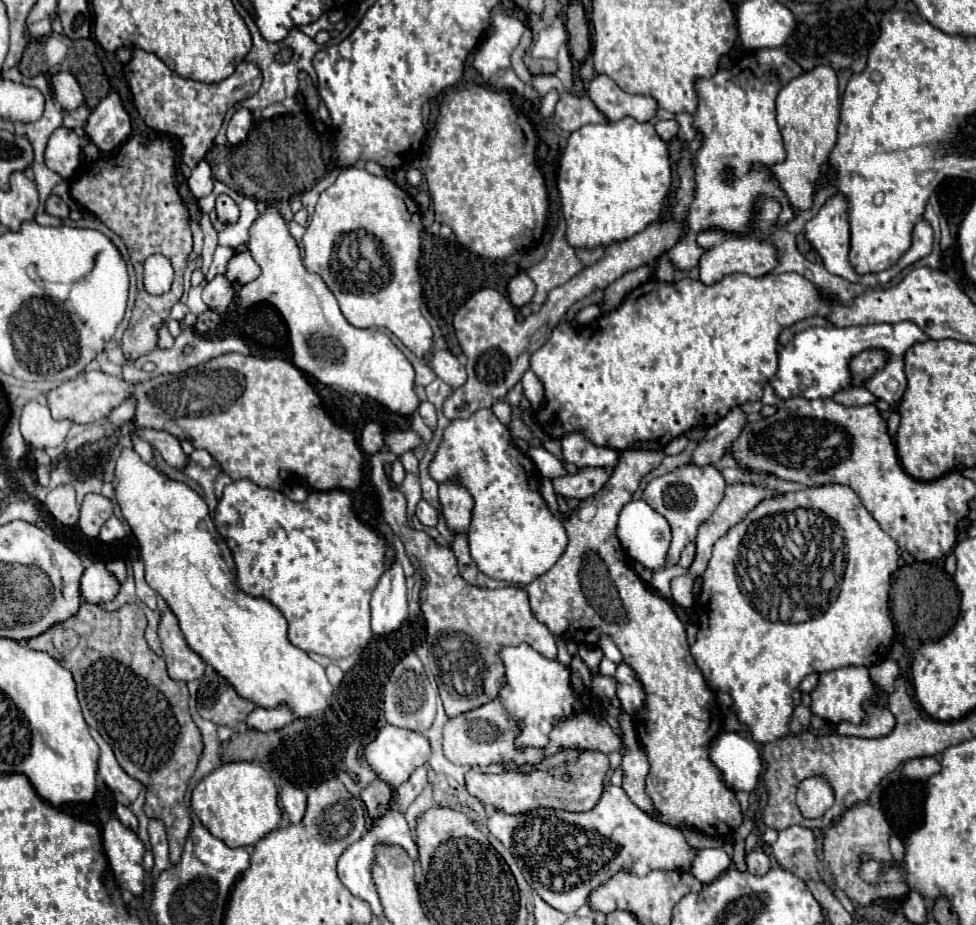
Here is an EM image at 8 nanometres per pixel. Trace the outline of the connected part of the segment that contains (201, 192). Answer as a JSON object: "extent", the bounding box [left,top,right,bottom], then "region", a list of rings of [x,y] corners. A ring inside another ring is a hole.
{"extent":[188,160,212,198],"region":[[[202,160],[194,170],[192,170],[192,176],[188,178],[188,186],[192,190],[192,194],[196,198],[202,198],[202,196],[208,196],[212,192],[212,170],[208,166],[206,160]]]}

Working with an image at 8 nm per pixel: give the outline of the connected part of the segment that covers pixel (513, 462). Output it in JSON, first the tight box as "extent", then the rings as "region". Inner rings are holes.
{"extent":[428,408,566,584],"region":[[[490,408],[476,410],[470,418],[452,420],[442,436],[442,442],[428,466],[428,474],[434,482],[444,484],[448,480],[464,486],[474,498],[472,522],[468,530],[470,554],[476,566],[494,580],[506,580],[514,584],[530,584],[534,578],[542,576],[566,550],[566,530],[564,524],[550,512],[548,504],[540,494],[542,476],[534,462],[512,444],[512,436],[508,428],[494,416]]]}

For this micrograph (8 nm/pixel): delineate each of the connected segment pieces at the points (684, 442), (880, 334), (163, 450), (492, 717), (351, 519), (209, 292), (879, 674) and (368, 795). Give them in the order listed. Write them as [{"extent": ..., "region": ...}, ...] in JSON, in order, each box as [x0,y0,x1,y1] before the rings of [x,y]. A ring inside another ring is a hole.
[{"extent":[665,435,688,456],"region":[[[685,435],[680,436],[680,438],[676,438],[676,440],[672,440],[665,448],[665,455],[672,456],[677,455],[682,452],[686,446],[688,445],[688,438]]]},{"extent":[770,322,928,404],"region":[[[896,322],[896,324],[870,324],[870,326],[852,326],[852,328],[832,328],[832,326],[826,326],[826,328],[808,328],[804,332],[798,332],[794,336],[794,340],[782,348],[780,352],[780,368],[778,372],[774,374],[774,378],[770,380],[770,384],[774,386],[774,392],[788,400],[788,398],[794,398],[794,396],[802,396],[802,398],[832,398],[836,392],[840,390],[848,390],[852,386],[852,372],[850,372],[850,360],[854,356],[858,356],[860,352],[864,350],[880,350],[884,348],[886,352],[886,364],[882,370],[878,370],[872,378],[868,378],[862,386],[872,392],[876,398],[888,402],[888,404],[896,404],[902,394],[904,394],[904,388],[906,388],[906,376],[904,376],[904,352],[916,344],[916,342],[924,342],[928,340],[928,336],[914,324],[914,322]],[[888,380],[896,380],[898,382],[898,390],[896,392],[890,392],[886,388],[886,382]]]},{"extent":[138,428,188,470],"region":[[[138,428],[138,434],[150,442],[154,448],[158,448],[158,452],[162,454],[162,458],[166,460],[168,466],[182,470],[188,464],[188,456],[184,454],[180,440],[164,430],[154,430],[154,428]]]},{"extent":[442,700,542,766],"region":[[[492,700],[484,706],[478,706],[474,710],[468,710],[464,714],[458,714],[454,718],[448,718],[442,732],[442,750],[444,756],[462,766],[488,766],[488,764],[524,764],[524,762],[538,762],[542,758],[540,750],[516,750],[514,748],[514,736],[518,732],[518,722],[502,710],[498,700]]]},{"extent":[214,480,384,656],"region":[[[234,480],[224,488],[214,524],[228,544],[236,564],[236,586],[272,602],[288,620],[288,640],[310,655],[350,656],[373,637],[370,596],[384,572],[384,542],[352,512],[352,500],[340,490],[310,492],[306,502],[294,502],[278,490],[260,488],[252,480]]]},{"extent":[202,276,234,312],"region":[[[216,276],[212,282],[208,282],[204,286],[202,298],[208,308],[214,308],[218,312],[226,312],[226,308],[230,306],[230,302],[234,298],[234,288],[224,276]]]},{"extent":[868,660,902,694],"region":[[[896,660],[878,662],[878,664],[870,666],[868,670],[870,670],[870,678],[872,678],[882,690],[886,690],[886,694],[892,694],[892,692],[894,692],[894,684],[896,684],[896,680],[902,676],[900,664],[898,664]]]},{"extent":[362,778,392,818],"region":[[[378,778],[362,792],[362,800],[368,808],[370,818],[378,818],[378,814],[384,814],[388,810],[390,798],[392,798],[392,790]]]}]

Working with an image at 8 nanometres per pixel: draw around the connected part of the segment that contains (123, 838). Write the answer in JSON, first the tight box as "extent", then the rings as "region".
{"extent":[102,818,144,896],"region":[[[112,818],[102,828],[102,850],[122,888],[134,896],[144,894],[144,844],[134,830]]]}

